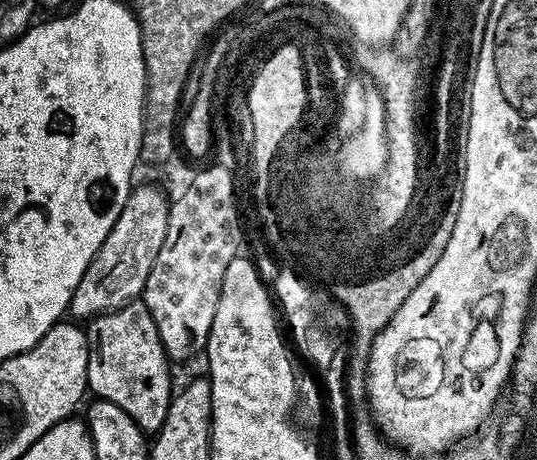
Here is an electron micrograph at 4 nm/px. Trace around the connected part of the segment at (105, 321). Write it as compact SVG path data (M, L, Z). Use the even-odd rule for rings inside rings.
M129 301L111 313L89 318L84 332L88 339L88 375L86 383L95 398L111 401L128 411L142 432L153 435L164 423L172 396L170 389L171 362L158 334L156 323L146 302Z

